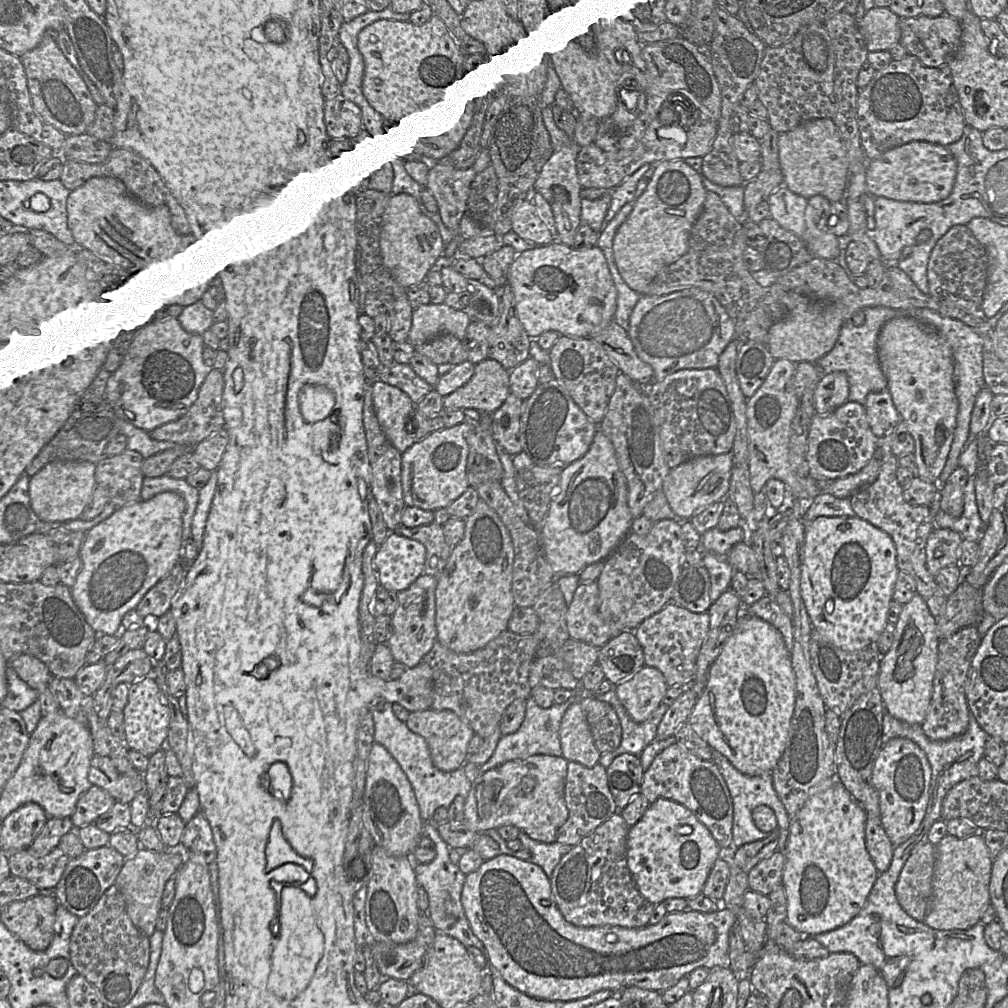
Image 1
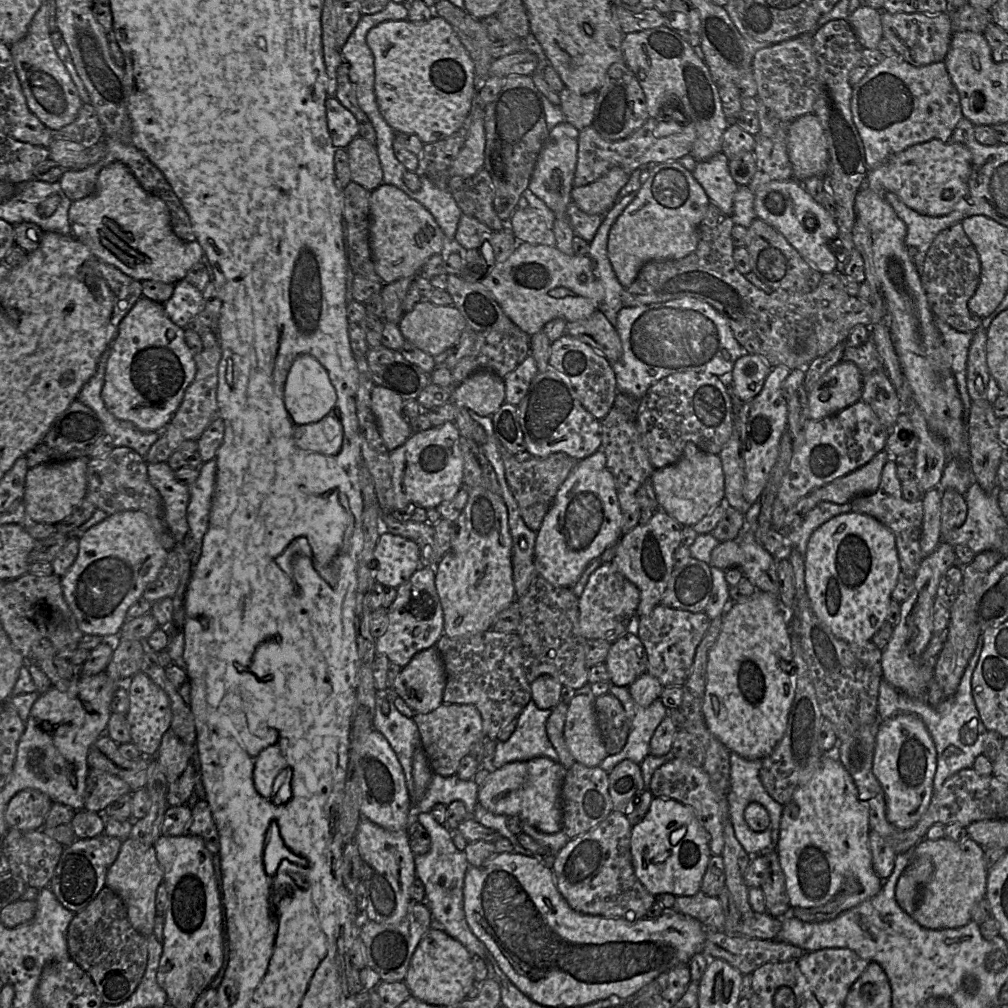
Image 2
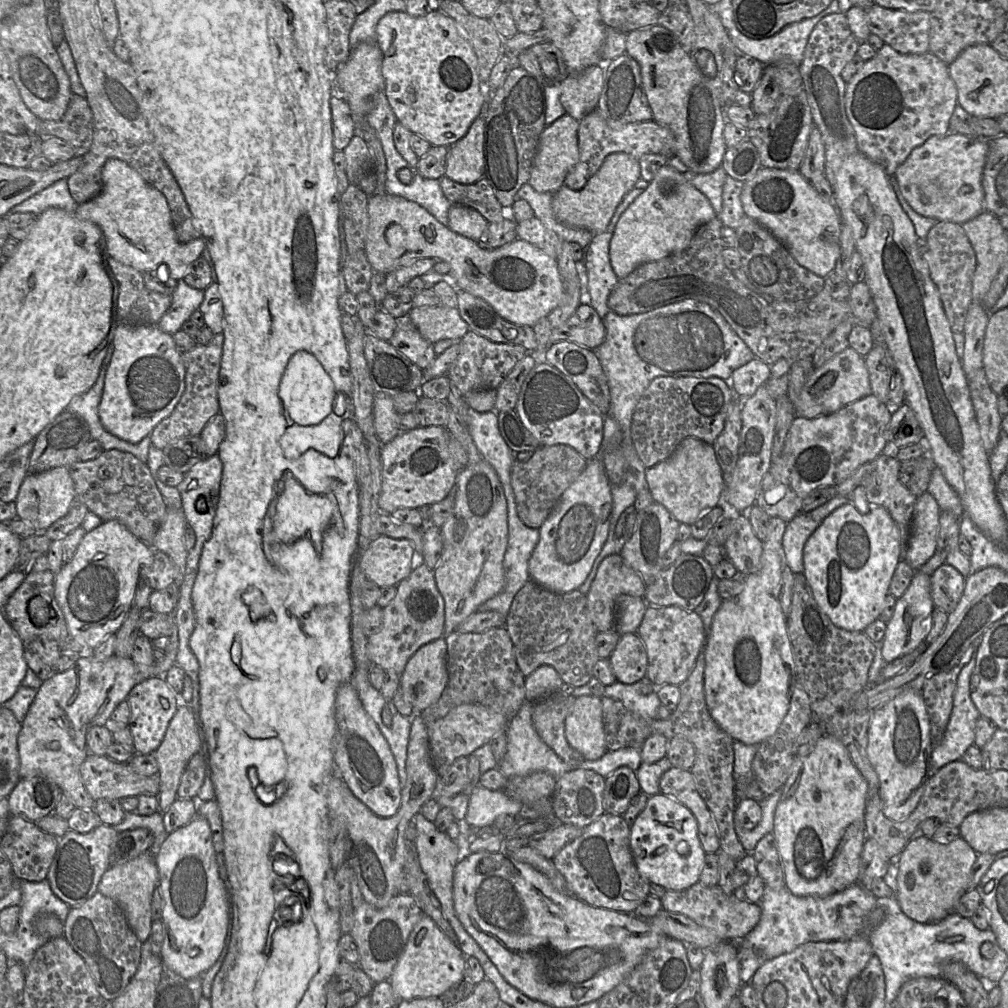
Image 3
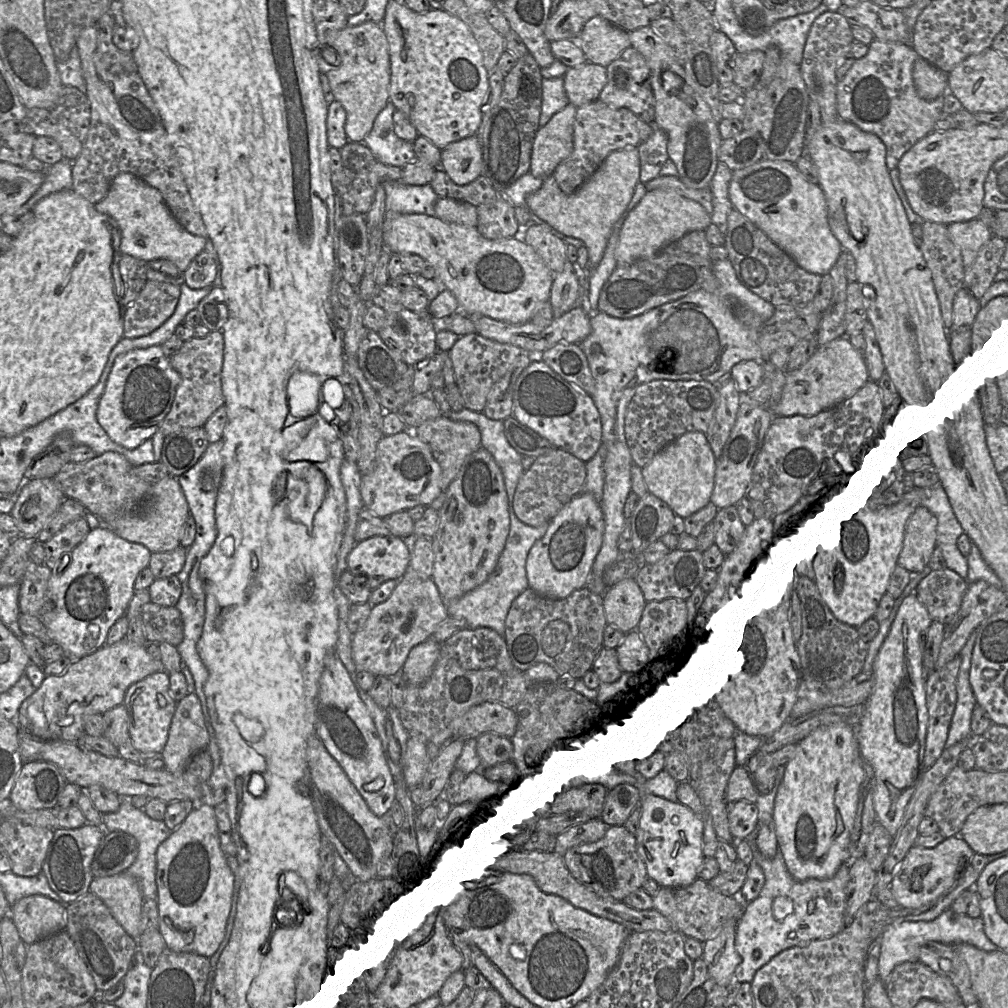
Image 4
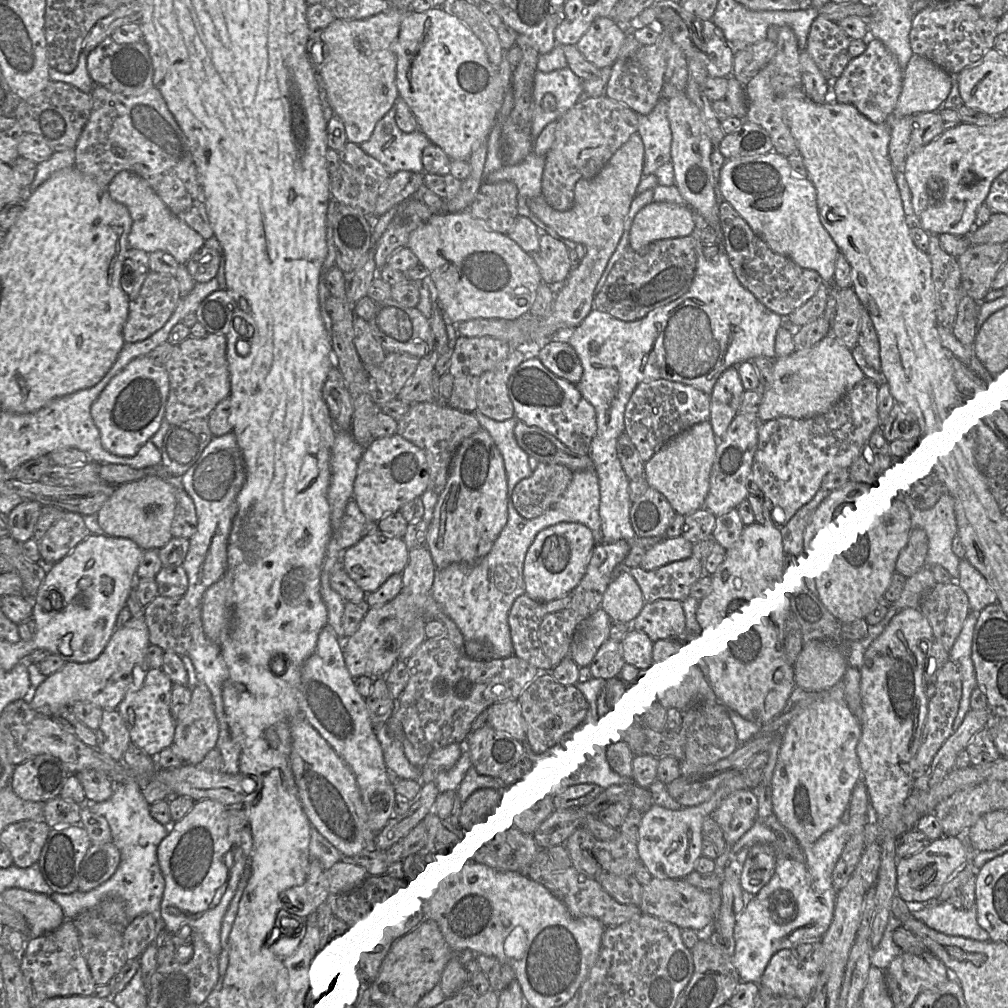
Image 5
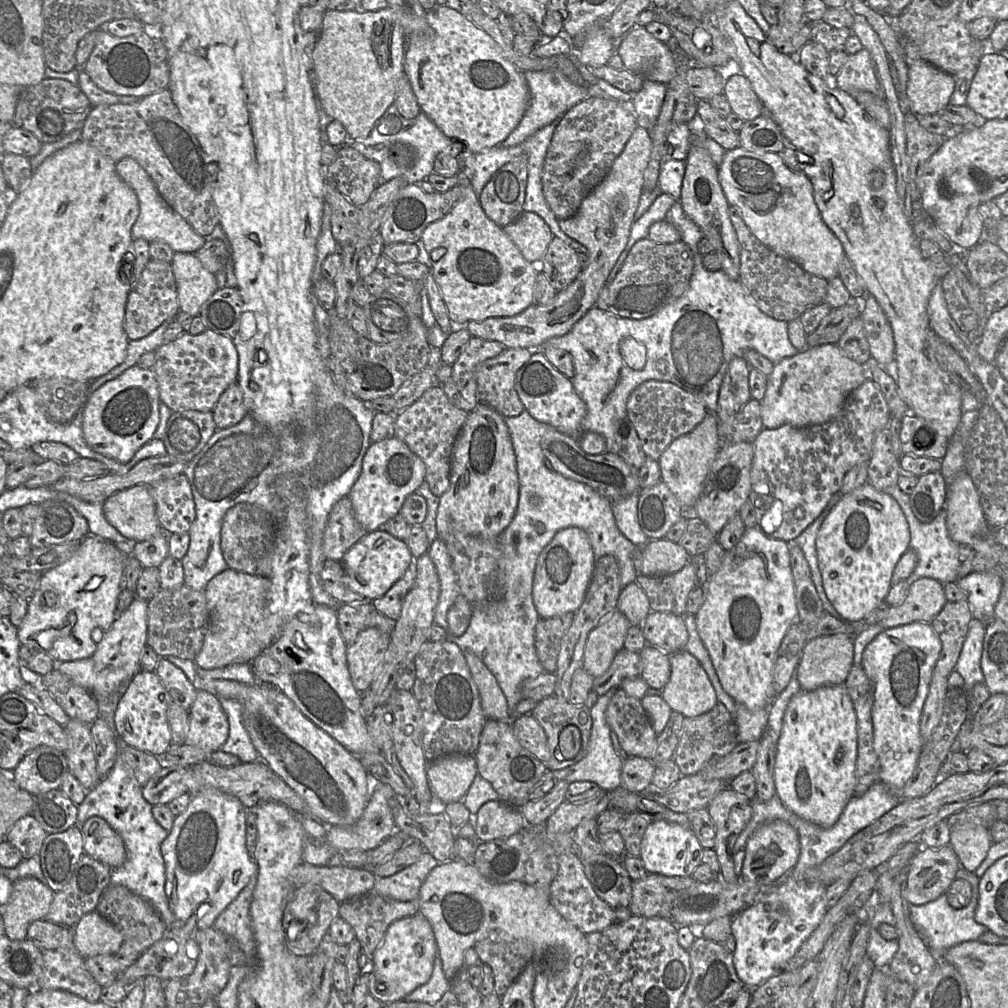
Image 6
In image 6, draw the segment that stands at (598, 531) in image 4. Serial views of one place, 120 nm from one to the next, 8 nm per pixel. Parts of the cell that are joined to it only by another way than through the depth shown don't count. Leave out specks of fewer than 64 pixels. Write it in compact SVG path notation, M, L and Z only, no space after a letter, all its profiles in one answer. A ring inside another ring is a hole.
M576 527L558 531L541 551L534 571L532 598L539 617L575 613L584 600L594 568L595 557L587 533Z

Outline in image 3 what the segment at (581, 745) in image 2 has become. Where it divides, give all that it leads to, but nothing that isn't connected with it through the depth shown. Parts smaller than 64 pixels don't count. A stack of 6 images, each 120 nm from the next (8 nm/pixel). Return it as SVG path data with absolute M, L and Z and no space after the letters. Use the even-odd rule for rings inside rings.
M591 694L575 698L565 719L565 735L585 760L598 760L607 752L601 697Z

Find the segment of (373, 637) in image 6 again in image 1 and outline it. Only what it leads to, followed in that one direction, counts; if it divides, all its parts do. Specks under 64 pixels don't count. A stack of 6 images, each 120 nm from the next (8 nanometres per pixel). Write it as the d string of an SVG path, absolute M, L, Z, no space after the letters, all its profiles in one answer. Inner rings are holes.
M422 574L407 589L397 592L398 605L391 615L392 631L386 643L394 661L403 663L407 668L415 667L437 641L435 623L435 591L438 577Z

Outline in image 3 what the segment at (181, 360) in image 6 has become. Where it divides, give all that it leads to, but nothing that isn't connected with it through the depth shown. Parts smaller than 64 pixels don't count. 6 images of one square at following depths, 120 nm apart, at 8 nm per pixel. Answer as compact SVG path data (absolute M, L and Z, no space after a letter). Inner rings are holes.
M216 334L208 344L196 344L193 349L182 354L186 371L185 390L172 413L162 420L149 435L154 447L163 450L178 439L200 435L208 422L220 412L218 386L223 343L223 334Z

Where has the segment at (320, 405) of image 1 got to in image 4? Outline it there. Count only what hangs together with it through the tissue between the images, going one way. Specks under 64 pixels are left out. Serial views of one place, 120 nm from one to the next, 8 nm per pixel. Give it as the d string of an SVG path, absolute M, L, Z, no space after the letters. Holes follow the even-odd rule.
M294 372L286 385L287 403L290 413L305 419L318 411L319 378L309 372Z

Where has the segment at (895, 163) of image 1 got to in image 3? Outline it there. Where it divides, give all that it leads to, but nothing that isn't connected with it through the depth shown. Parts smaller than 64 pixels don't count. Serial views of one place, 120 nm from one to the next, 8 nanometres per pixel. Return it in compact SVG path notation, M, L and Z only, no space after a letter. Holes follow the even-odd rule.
M960 133L934 135L912 150L894 176L900 191L919 215L938 222L963 224L985 211L982 174L985 166L989 140Z

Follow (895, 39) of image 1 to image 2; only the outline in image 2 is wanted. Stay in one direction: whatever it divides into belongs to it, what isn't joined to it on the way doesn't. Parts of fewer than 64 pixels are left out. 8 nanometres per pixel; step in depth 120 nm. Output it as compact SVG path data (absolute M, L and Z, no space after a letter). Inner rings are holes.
M860 5L849 14L848 21L863 48L878 48L879 41L883 38L881 12L882 10L868 5Z

